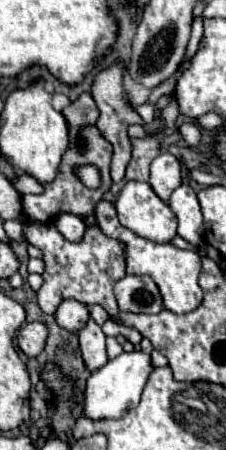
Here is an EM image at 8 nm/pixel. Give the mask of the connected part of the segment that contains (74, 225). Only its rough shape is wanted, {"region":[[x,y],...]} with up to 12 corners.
{"region":[[60,212],[52,224],[70,242],[84,236],[82,218]]}

